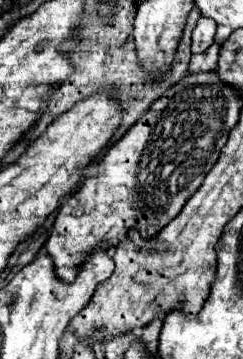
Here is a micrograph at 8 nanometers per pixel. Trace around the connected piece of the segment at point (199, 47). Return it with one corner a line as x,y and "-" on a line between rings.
201,16
195,30
193,30
193,44
191,44
191,52
199,54
205,52
211,44
213,44
213,36
215,36
215,28
217,24
213,24
213,20

